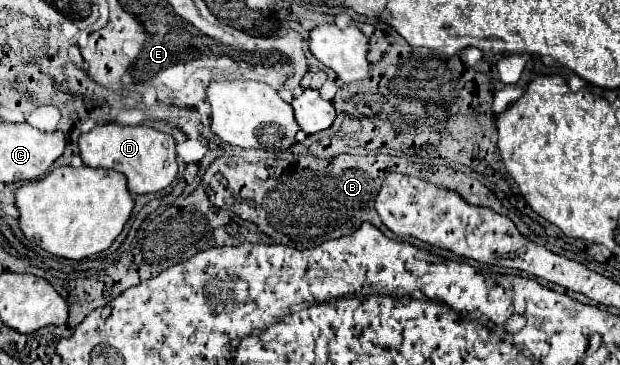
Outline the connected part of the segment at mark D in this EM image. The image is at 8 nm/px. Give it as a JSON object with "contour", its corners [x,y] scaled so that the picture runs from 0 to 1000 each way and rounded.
{"contour":[[[156,340],[147,362],[127,373],[127,427],[137,455],[179,460],[205,488],[211,532],[250,532],[269,515],[285,482],[282,384],[240,345]]]}

